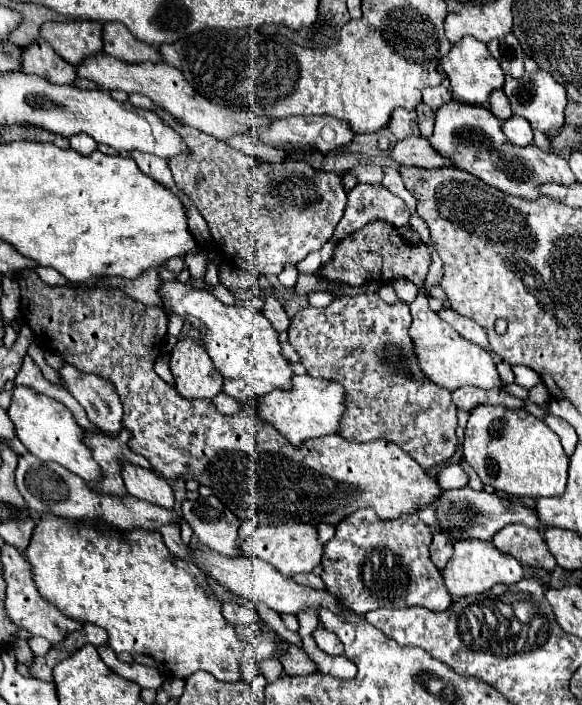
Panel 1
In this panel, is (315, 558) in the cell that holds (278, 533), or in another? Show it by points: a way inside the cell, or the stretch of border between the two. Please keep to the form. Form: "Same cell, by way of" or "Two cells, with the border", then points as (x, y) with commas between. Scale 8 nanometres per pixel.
Same cell, by way of (301, 565)

